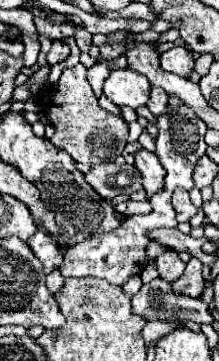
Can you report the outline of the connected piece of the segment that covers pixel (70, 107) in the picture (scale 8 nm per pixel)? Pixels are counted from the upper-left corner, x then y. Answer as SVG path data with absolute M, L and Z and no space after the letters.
M84 64L66 68L56 86L46 86L38 92L36 102L40 106L40 112L48 114L50 124L56 130L50 142L56 148L68 152L76 162L96 166L96 164L102 164L122 154L126 146L126 138L128 138L128 124L122 118L116 118L104 108L100 108L98 98L94 96L86 80Z

